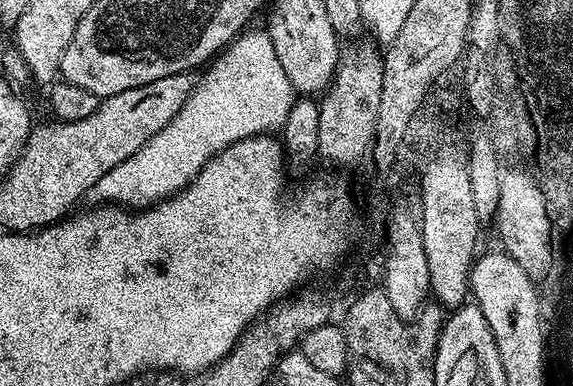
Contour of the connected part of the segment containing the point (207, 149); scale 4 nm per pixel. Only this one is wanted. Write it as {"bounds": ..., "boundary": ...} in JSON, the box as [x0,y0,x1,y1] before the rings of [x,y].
{"bounds":[88,30,295,209],"boundary":[[[246,30],[237,36],[224,51],[220,52],[208,64],[206,73],[202,79],[196,80],[193,91],[187,97],[187,101],[183,105],[183,109],[179,109],[179,113],[175,113],[175,117],[171,117],[171,121],[167,125],[163,125],[163,129],[159,129],[159,133],[155,133],[155,137],[151,137],[151,141],[147,141],[147,145],[143,145],[143,149],[139,149],[139,153],[131,153],[131,157],[127,157],[127,161],[119,161],[119,165],[115,165],[115,169],[111,169],[111,173],[107,173],[104,177],[99,177],[98,183],[90,189],[88,198],[94,199],[92,202],[97,205],[120,205],[126,209],[144,209],[153,206],[154,203],[160,203],[161,200],[169,198],[171,195],[183,190],[185,186],[203,169],[203,165],[207,165],[207,161],[211,157],[218,155],[223,149],[227,149],[235,141],[243,141],[252,135],[268,135],[277,133],[284,128],[287,117],[291,113],[291,107],[295,98],[295,92],[291,81],[287,77],[287,73],[283,73],[283,65],[279,65],[279,57],[275,57],[275,45],[271,45],[271,37],[268,30],[253,31]]]}

